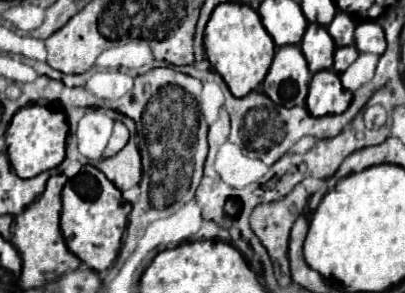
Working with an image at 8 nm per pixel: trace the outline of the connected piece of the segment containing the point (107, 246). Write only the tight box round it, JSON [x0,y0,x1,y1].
[60,166,130,272]

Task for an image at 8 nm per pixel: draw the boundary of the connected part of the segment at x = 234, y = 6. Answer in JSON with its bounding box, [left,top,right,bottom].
[204,2,276,98]

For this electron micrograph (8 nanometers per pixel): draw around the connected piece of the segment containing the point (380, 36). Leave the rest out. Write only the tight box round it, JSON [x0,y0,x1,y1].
[354,22,386,54]

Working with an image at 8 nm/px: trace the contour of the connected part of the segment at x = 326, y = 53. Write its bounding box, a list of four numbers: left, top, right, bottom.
[300,24,336,72]

